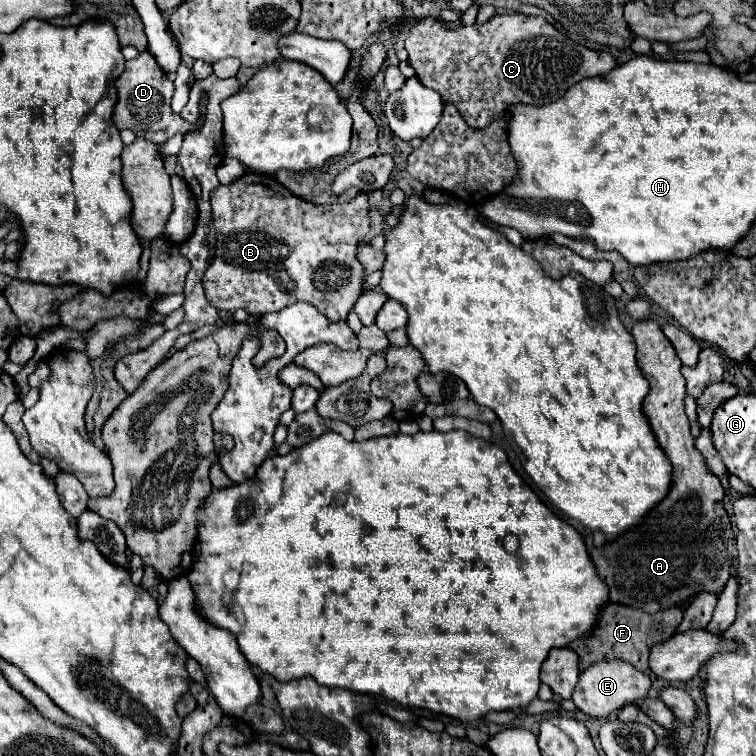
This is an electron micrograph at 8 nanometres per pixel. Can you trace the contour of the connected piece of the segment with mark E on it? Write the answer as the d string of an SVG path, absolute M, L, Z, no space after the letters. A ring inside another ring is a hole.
M622 659L598 661L598 663L592 663L588 669L584 669L580 673L580 679L578 679L578 685L574 689L572 701L586 715L606 717L606 715L610 715L612 711L616 711L618 707L622 707L626 703L634 703L638 699L644 699L648 689L650 689L650 677L646 673L638 671L636 667L632 667L630 663L624 663Z

